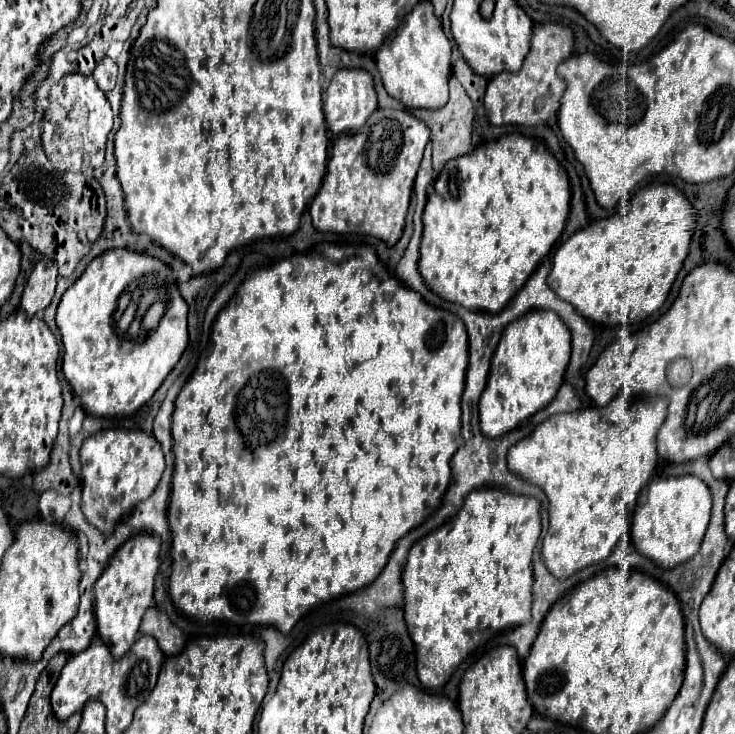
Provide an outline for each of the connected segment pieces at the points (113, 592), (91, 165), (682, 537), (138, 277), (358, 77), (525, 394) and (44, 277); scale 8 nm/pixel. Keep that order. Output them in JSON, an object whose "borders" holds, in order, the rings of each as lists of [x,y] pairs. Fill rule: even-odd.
{"borders":[[[[153,535],[129,537],[117,553],[111,557],[103,575],[95,583],[95,617],[97,633],[113,653],[123,657],[137,639],[143,613],[153,605],[153,579],[159,571],[159,547],[161,541]]],[[[69,73],[49,93],[49,107],[41,127],[41,143],[57,171],[93,171],[103,163],[105,139],[113,125],[111,105],[93,77]]],[[[657,477],[639,499],[631,524],[631,543],[647,559],[663,569],[673,569],[691,559],[701,547],[711,517],[709,487],[693,477]]],[[[109,249],[87,265],[87,271],[65,291],[57,307],[57,325],[61,329],[65,345],[63,357],[65,379],[71,383],[73,393],[81,401],[81,407],[89,415],[97,417],[129,417],[137,409],[141,409],[159,389],[159,385],[175,367],[175,363],[181,359],[187,347],[187,303],[177,291],[171,269],[155,257],[127,249]],[[149,275],[157,275],[163,281],[167,281],[167,305],[155,329],[143,329],[141,311],[135,309],[133,313],[127,313],[129,305],[121,303],[125,295],[129,295],[127,291],[131,291],[129,285],[143,283],[145,277]]],[[[341,69],[341,73],[335,73],[333,81],[329,83],[325,91],[325,101],[323,101],[323,111],[327,119],[327,127],[333,135],[349,133],[361,129],[369,115],[377,109],[377,95],[373,89],[373,79],[367,71],[363,69]]],[[[531,311],[509,323],[491,361],[487,385],[479,399],[481,433],[501,437],[521,421],[545,409],[557,395],[571,357],[571,331],[553,311]]],[[[39,261],[31,271],[21,297],[21,311],[31,319],[41,315],[51,303],[57,285],[57,265],[55,261]]]]}

